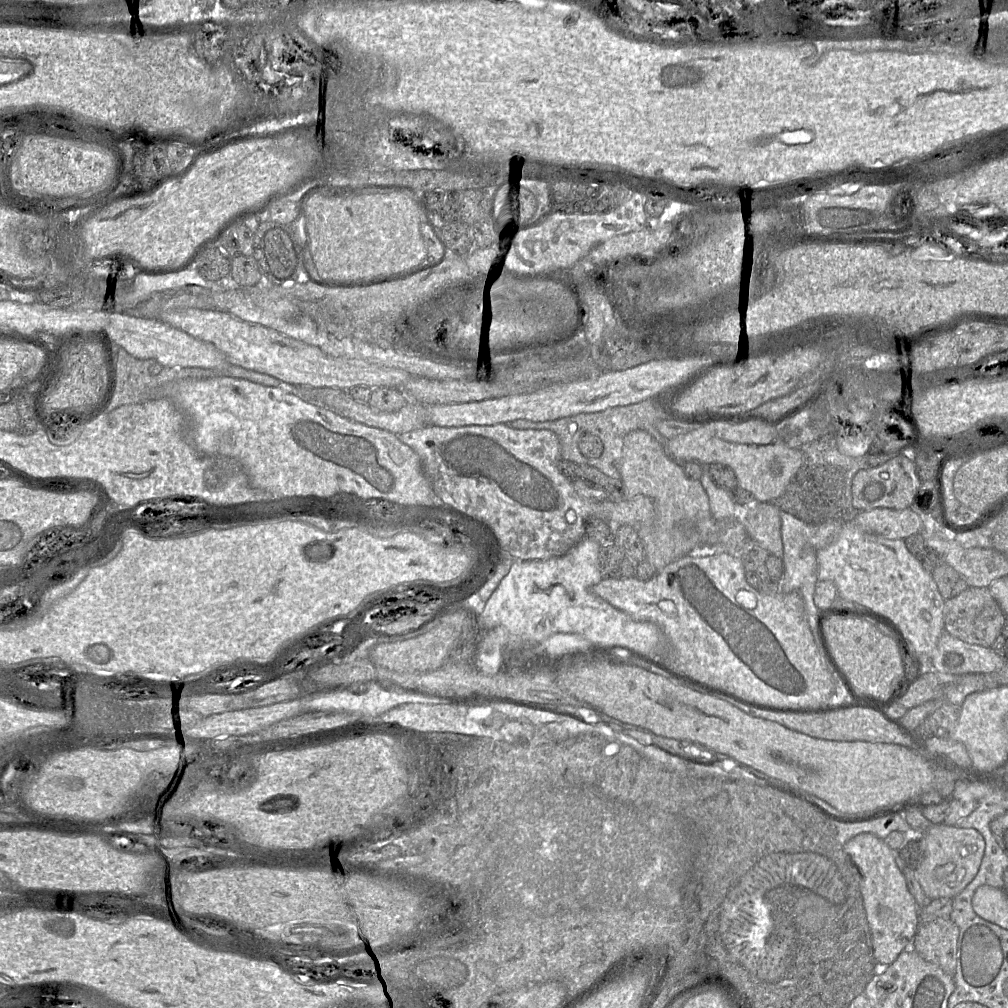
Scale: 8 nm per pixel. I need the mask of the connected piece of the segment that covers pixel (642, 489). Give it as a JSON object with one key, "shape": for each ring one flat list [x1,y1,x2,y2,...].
{"shape":[[634,430,623,440,621,482,624,499,647,496,653,503,651,518,629,526,638,533,645,549,645,559,657,572,697,548,718,542,719,521,711,513,709,499,700,480,688,478,683,468,646,431]]}

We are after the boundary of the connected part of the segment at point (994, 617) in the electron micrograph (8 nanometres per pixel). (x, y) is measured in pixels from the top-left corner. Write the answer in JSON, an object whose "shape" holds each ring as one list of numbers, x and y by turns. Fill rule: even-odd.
{"shape":[[968,587,956,597,945,600,944,631,963,642,991,648,1004,628,1005,616,988,587]]}

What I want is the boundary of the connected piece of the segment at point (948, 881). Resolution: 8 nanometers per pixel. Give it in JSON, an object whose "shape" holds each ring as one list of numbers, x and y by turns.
{"shape":[[944,823,931,825,921,835,922,860,915,877,929,900,954,899,975,878,985,851,983,836,973,828,960,828]]}

